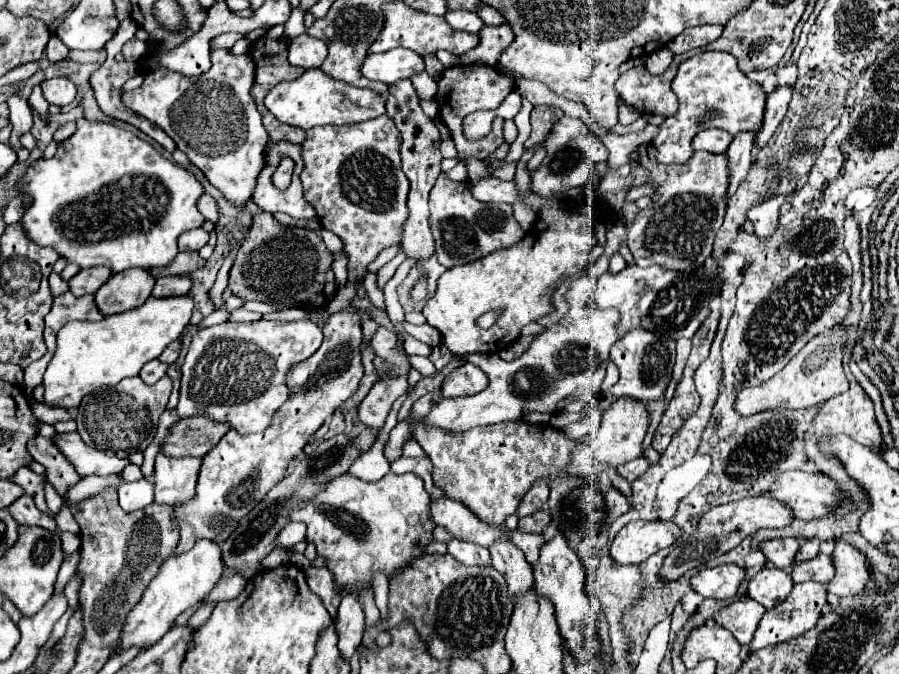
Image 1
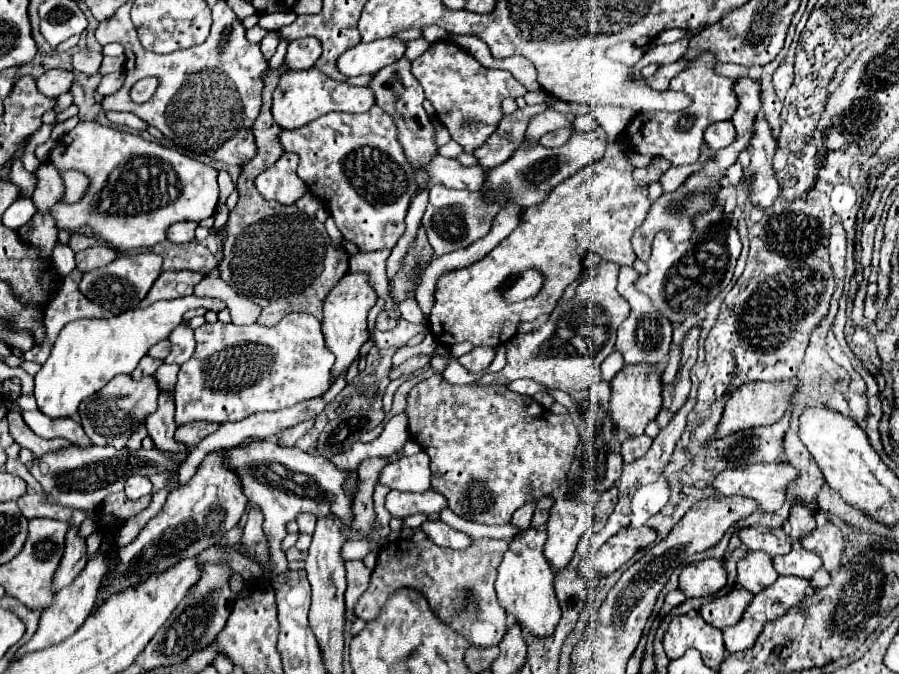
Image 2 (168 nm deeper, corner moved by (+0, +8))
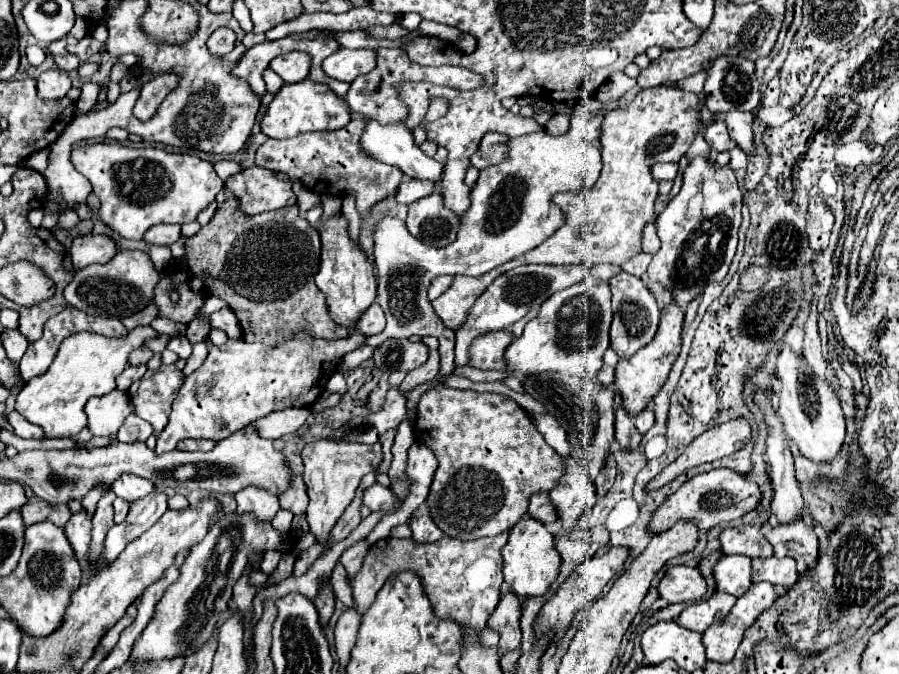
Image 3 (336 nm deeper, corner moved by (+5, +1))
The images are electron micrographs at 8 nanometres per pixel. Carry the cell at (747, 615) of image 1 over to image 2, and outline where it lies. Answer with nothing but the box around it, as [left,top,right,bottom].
[699,589,753,629]

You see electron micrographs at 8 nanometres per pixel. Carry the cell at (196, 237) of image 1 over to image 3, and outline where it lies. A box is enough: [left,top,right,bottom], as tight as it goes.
[144,224,182,246]

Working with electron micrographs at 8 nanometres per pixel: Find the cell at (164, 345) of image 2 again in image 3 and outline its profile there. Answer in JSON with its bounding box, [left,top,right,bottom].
[130,348,154,366]

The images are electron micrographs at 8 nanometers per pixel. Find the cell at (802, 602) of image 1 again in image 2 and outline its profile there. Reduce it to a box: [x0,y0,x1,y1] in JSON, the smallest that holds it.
[721,577,811,653]

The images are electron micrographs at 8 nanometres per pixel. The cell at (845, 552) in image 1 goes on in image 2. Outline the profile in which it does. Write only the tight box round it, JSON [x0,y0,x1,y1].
[799,523,843,573]

